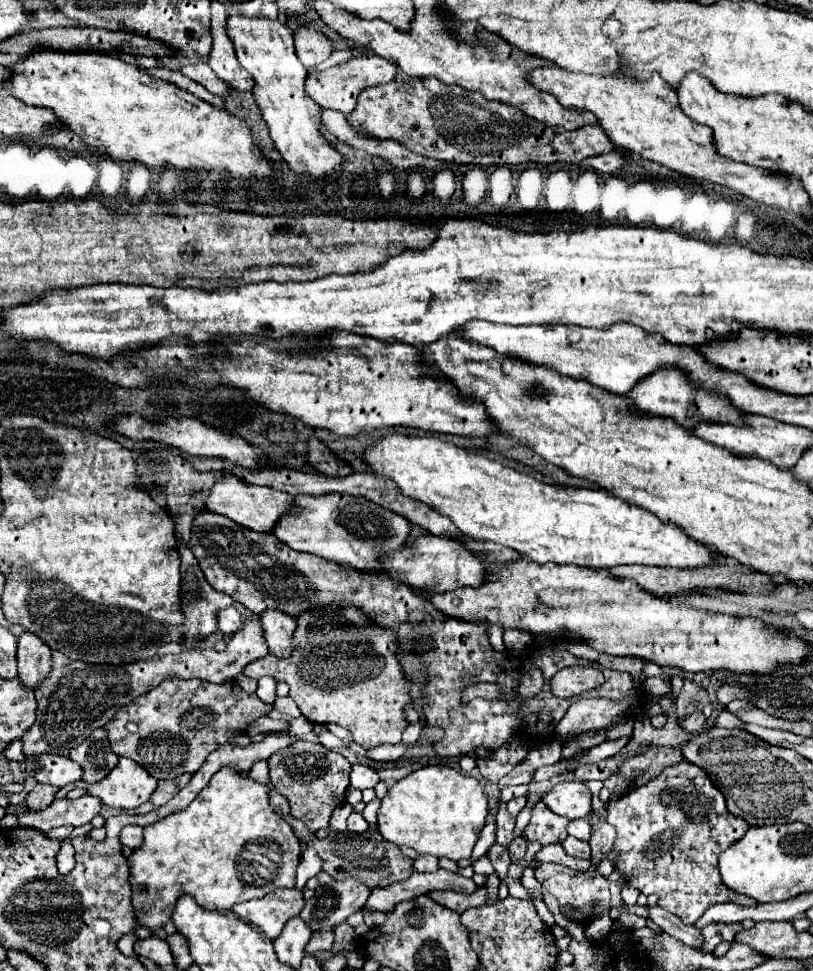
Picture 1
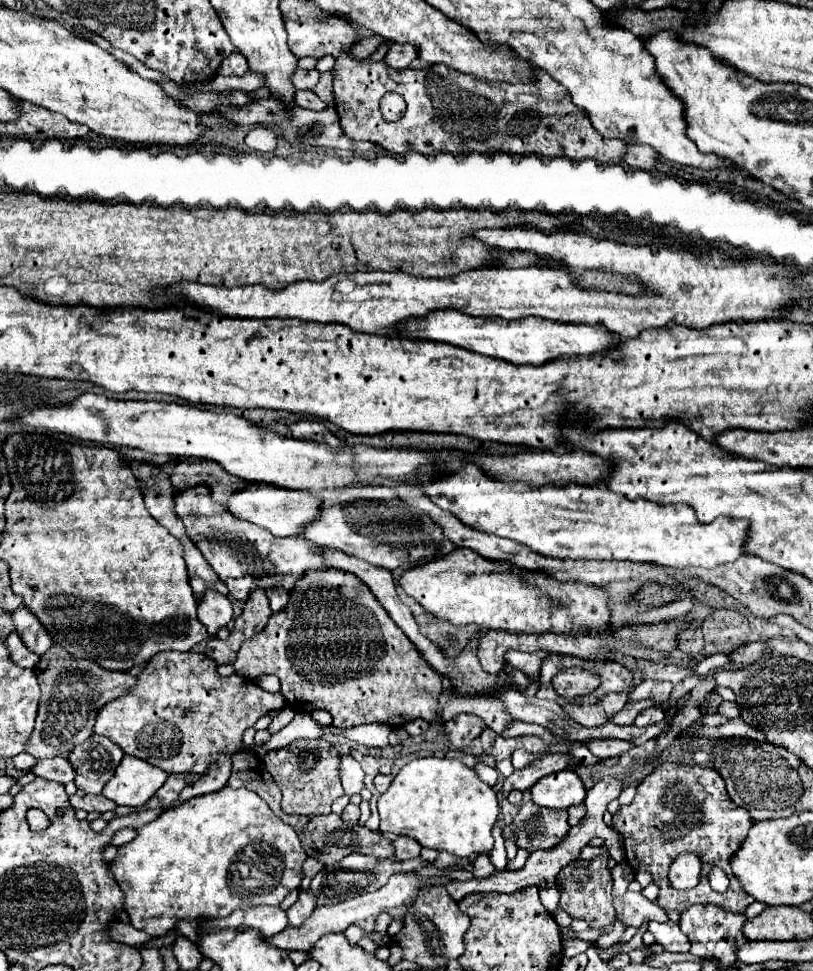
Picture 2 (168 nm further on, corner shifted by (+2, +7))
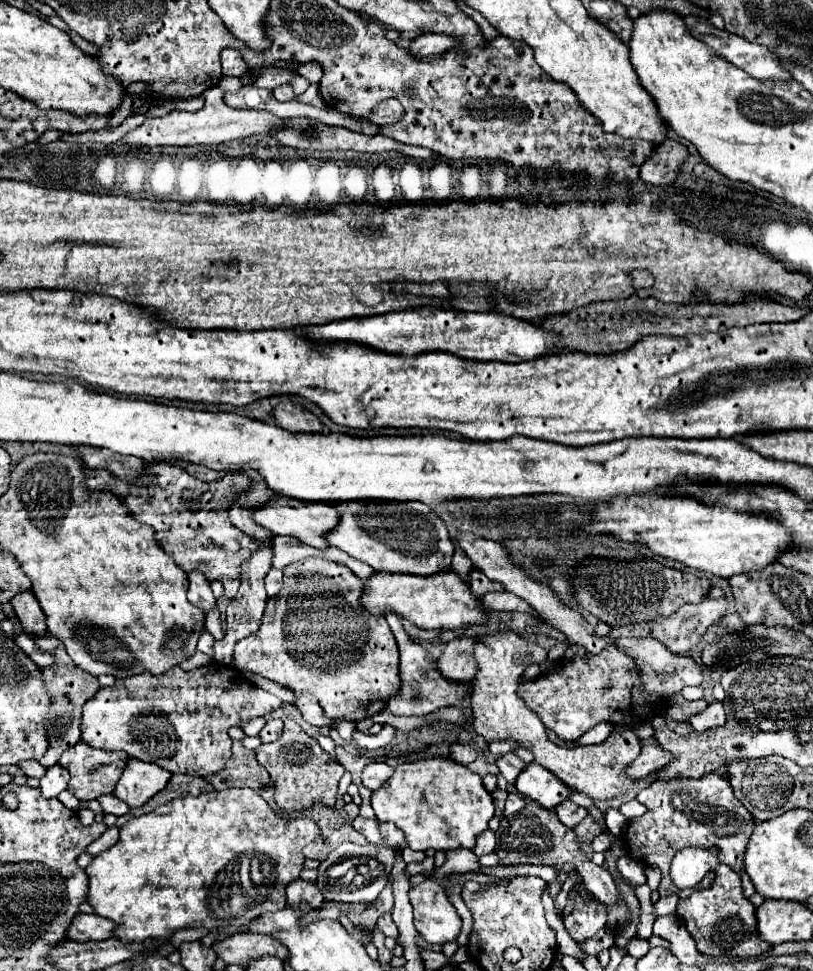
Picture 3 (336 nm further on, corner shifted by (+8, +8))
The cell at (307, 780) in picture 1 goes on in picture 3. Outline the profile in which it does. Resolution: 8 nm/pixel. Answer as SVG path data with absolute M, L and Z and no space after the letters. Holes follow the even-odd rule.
M286 719L280 739L268 745L260 745L256 749L256 759L268 769L276 787L276 805L284 815L298 813L302 809L312 807L314 803L334 807L338 781L344 775L344 767L332 761L330 755L318 745L318 741L308 737L294 719Z

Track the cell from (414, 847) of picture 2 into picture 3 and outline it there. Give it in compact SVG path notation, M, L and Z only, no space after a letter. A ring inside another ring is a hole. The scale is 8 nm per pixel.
M356 817L352 825L374 845L392 847L392 849L404 849L408 845L402 831L398 831L398 827L394 827L392 823L378 823L376 819Z

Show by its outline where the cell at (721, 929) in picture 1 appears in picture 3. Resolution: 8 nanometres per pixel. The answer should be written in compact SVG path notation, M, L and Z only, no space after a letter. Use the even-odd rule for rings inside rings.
M720 863L716 869L714 887L706 891L694 891L688 899L680 899L676 909L676 913L684 921L686 931L694 937L696 949L706 955L722 955L722 953L728 955L736 953L736 949L738 955L760 955L768 951L770 945L762 943L762 939L754 935L756 931L754 911L756 911L754 905L742 895L740 877L734 871L730 871L730 867L726 867L724 863Z

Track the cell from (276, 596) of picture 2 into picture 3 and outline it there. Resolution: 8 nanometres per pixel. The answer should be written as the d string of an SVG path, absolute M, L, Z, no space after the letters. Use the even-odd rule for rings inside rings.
M272 567L272 569L268 571L264 583L266 583L266 593L268 593L268 597L276 597L276 595L280 593L280 589L282 589L282 569L274 569L274 567Z

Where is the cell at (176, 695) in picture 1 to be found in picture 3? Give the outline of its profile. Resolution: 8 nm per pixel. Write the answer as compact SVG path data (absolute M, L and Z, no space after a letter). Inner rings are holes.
M178 665L162 675L144 671L134 677L118 679L112 687L100 691L82 707L82 741L106 749L126 751L140 761L152 761L170 773L214 775L230 759L230 727L242 727L254 717L266 717L282 701L250 683L230 665L206 665L182 671Z

